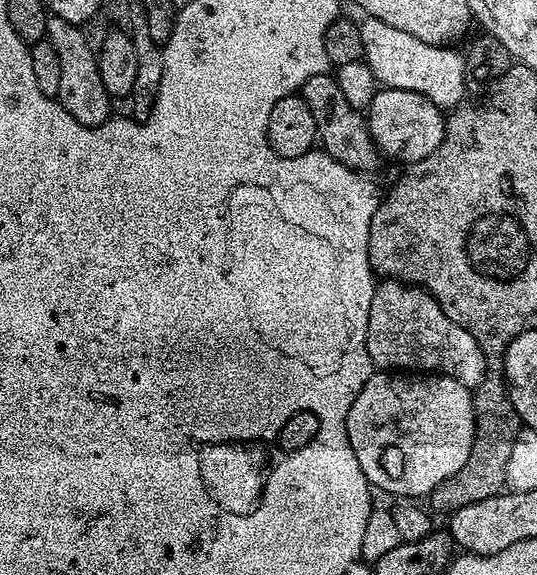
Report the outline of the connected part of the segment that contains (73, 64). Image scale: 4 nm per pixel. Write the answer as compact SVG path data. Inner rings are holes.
M56 17L50 18L47 41L59 53L59 93L56 98L85 127L97 127L111 118L111 97L103 89L103 77L99 77L97 51L89 48L89 39L82 28Z

